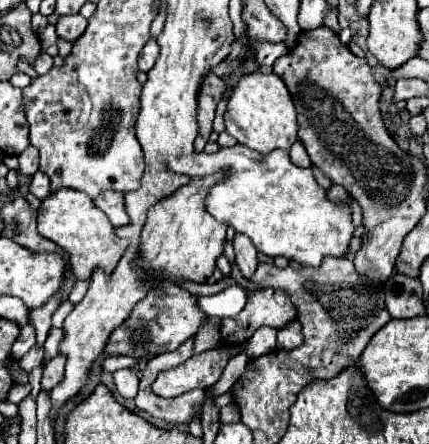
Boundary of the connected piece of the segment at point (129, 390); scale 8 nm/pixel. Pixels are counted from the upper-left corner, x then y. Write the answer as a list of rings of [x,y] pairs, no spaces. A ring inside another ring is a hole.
[[[131,368],[117,370],[113,376],[115,376],[115,388],[117,388],[117,392],[119,392],[123,398],[131,400],[131,398],[137,396],[139,378],[137,378],[137,374],[135,374]]]

